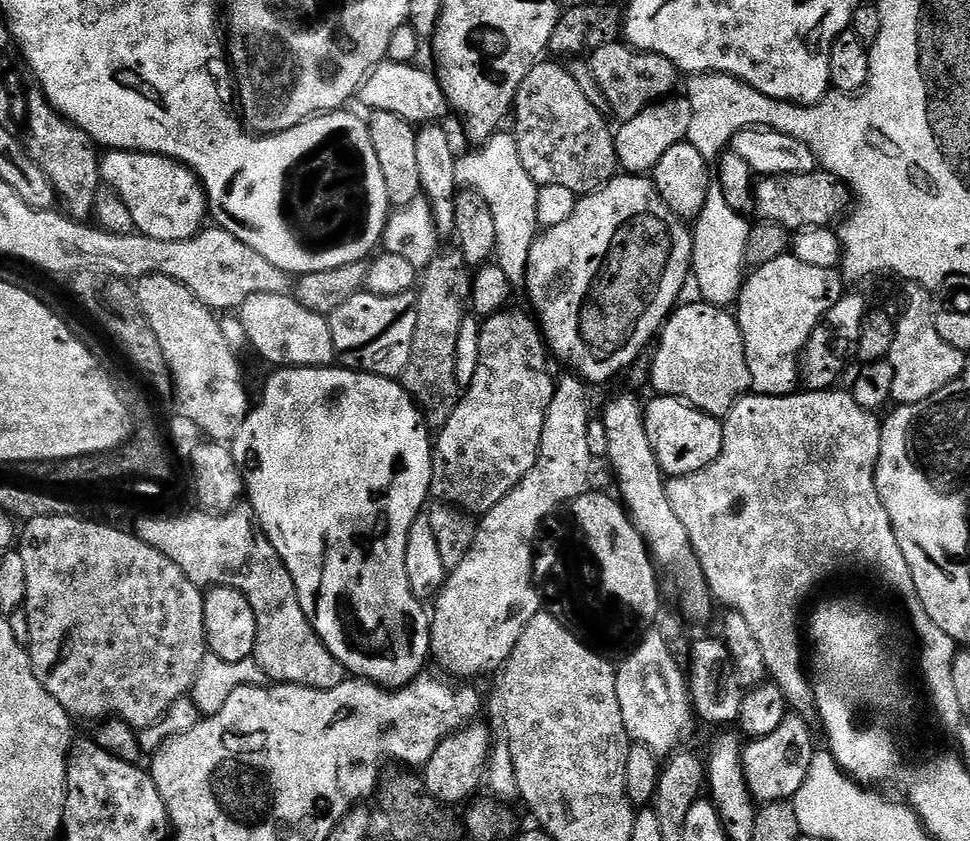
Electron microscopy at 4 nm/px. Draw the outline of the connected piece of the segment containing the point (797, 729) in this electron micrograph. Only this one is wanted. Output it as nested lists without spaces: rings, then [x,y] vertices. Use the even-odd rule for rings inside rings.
[[[790,714],[774,730],[774,734],[766,734],[766,738],[748,740],[743,745],[741,758],[742,770],[746,774],[746,782],[750,786],[752,799],[761,805],[773,804],[779,800],[791,801],[798,794],[802,782],[806,782],[806,773],[810,770],[810,762],[814,762],[814,754],[818,744],[812,741],[812,728],[805,717]]]

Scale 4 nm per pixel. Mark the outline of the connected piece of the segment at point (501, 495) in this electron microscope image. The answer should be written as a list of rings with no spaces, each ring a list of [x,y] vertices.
[[[498,311],[481,323],[478,368],[474,370],[472,381],[463,389],[450,418],[439,429],[432,449],[431,499],[455,505],[469,514],[485,514],[498,506],[534,466],[547,410],[556,388],[554,375],[548,369],[550,356],[537,321],[527,311],[508,311]]]

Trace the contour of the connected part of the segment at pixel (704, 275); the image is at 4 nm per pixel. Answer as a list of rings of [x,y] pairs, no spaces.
[[[709,183],[706,194],[706,206],[702,206],[700,215],[694,221],[692,228],[692,271],[694,284],[700,287],[699,299],[706,304],[717,306],[735,305],[740,289],[746,279],[746,257],[748,255],[748,229],[749,221],[744,221],[745,217],[741,213],[734,211],[730,206],[726,206],[726,198],[722,198],[722,190],[719,183]]]

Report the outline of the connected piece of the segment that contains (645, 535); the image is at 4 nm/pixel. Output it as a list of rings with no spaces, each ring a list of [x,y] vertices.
[[[631,391],[628,392],[622,393],[617,400],[610,401],[602,413],[608,443],[606,460],[607,463],[612,463],[612,472],[620,479],[619,499],[638,534],[648,545],[653,561],[663,571],[665,568],[672,575],[685,618],[708,620],[712,616],[714,597],[708,590],[708,583],[696,557],[696,551],[692,549],[690,534],[686,534],[686,526],[682,526],[678,514],[674,514],[674,506],[670,506],[664,471],[658,466],[658,458],[650,446],[650,438],[646,438],[644,404],[636,401],[631,396]]]

